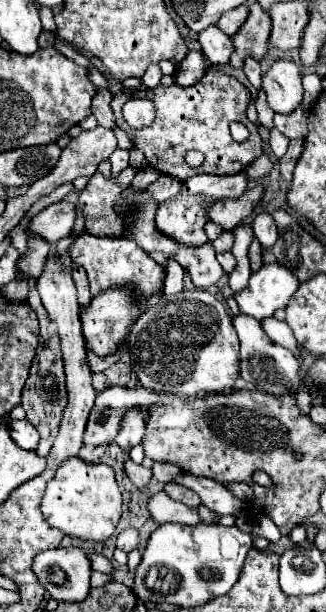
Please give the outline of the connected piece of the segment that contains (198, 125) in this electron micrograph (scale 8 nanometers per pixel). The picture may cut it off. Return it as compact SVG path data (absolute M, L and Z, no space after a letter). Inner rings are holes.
M209 67L205 77L191 85L191 87L181 87L177 83L163 87L157 85L153 89L133 89L133 91L121 91L113 97L113 113L117 117L117 127L123 129L133 145L145 153L147 163L161 171L167 173L179 181L185 181L189 175L199 175L199 173L219 173L219 175L229 175L229 173L239 173L243 171L251 161L255 161L263 151L261 151L261 135L257 131L257 125L249 121L247 117L247 103L249 103L249 89L237 81L235 77ZM131 97L146 97L157 105L157 117L149 127L143 129L133 129L127 125L127 121L121 115L121 107L125 101ZM231 121L241 121L249 129L249 137L243 143L235 143L233 137L229 135L229 123ZM197 149L205 155L205 163L201 167L189 167L185 163L185 153Z

